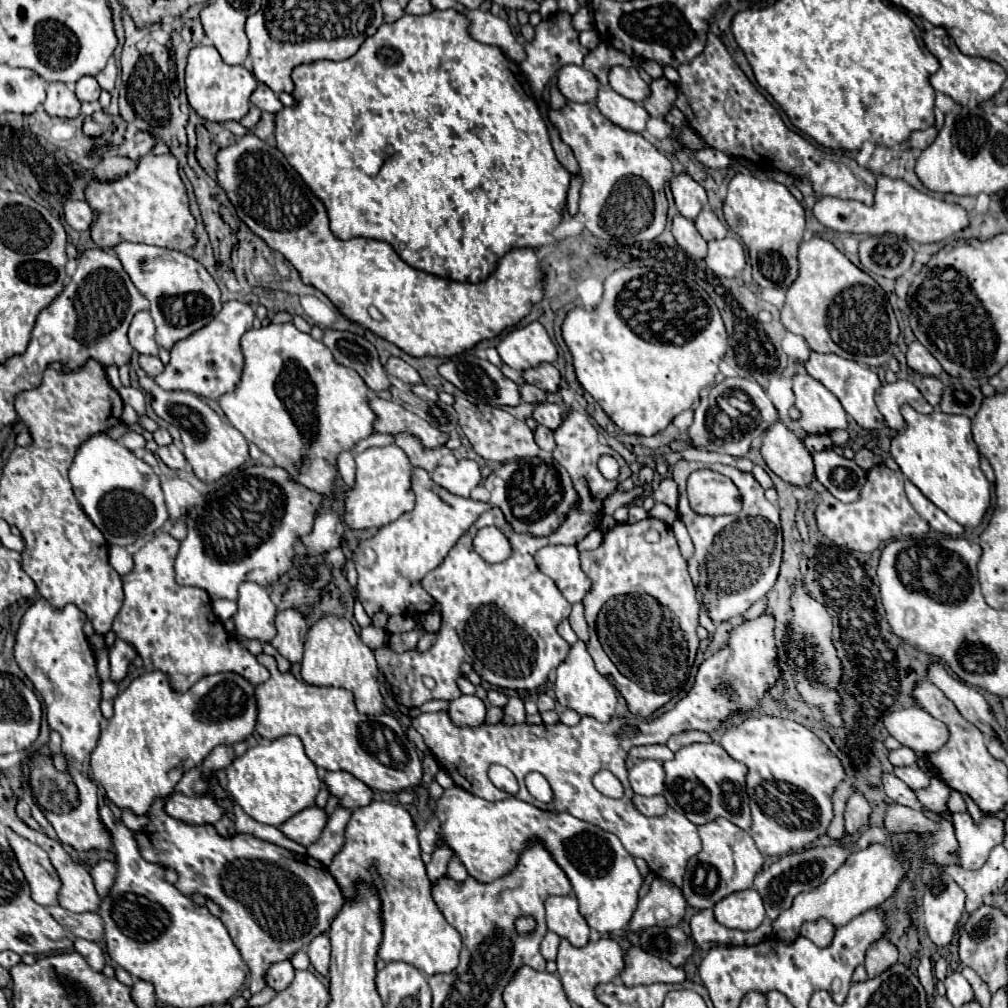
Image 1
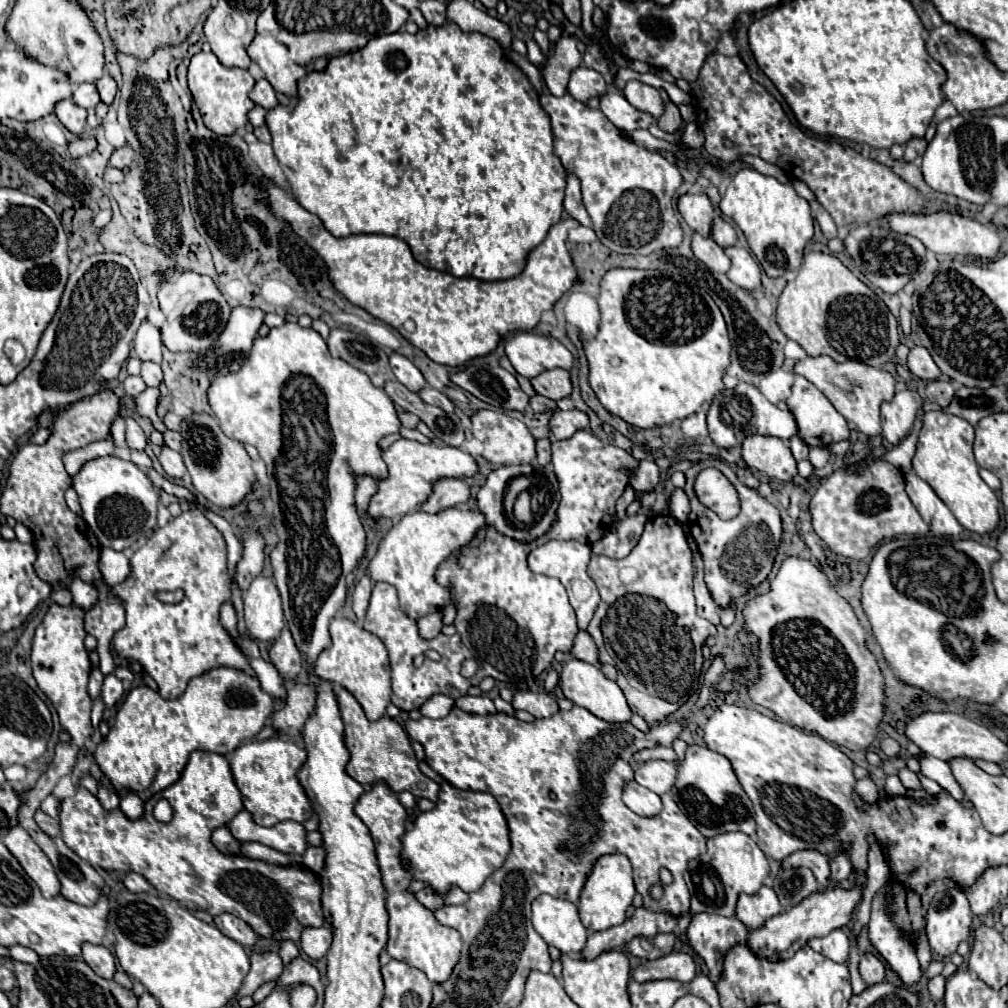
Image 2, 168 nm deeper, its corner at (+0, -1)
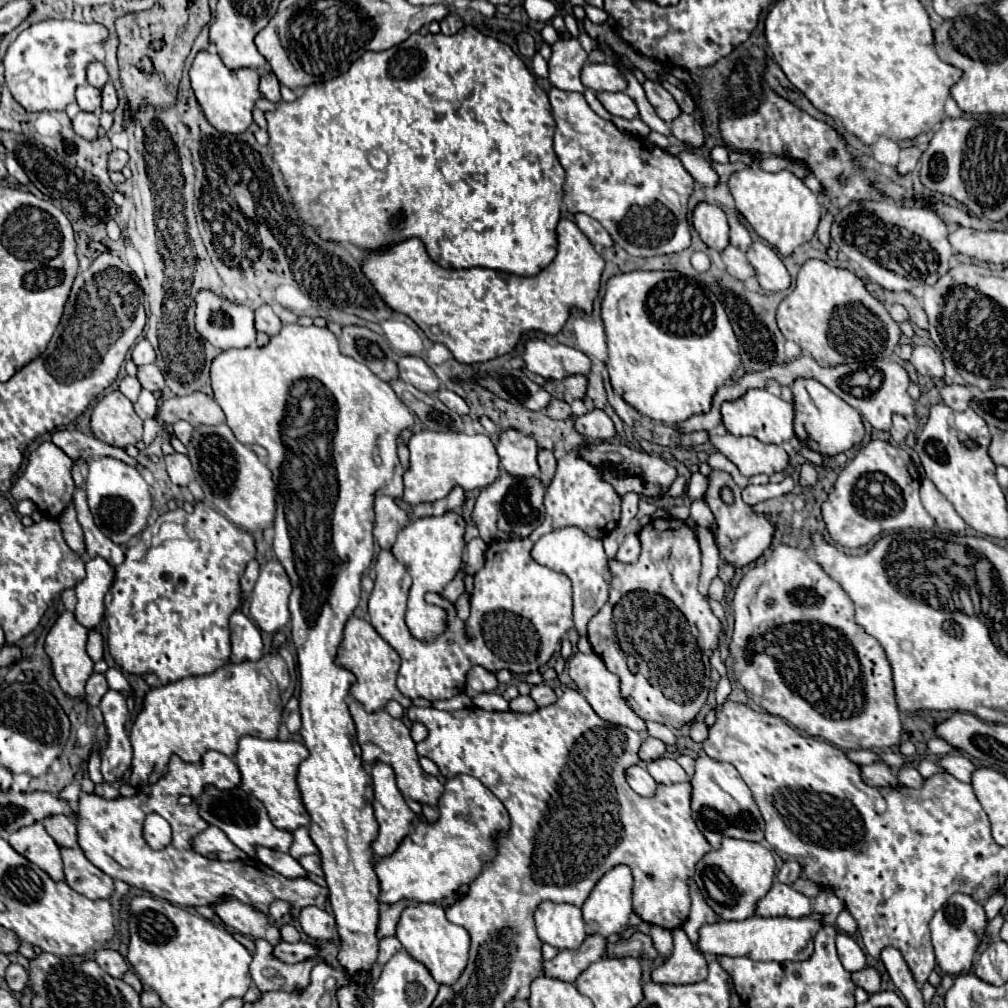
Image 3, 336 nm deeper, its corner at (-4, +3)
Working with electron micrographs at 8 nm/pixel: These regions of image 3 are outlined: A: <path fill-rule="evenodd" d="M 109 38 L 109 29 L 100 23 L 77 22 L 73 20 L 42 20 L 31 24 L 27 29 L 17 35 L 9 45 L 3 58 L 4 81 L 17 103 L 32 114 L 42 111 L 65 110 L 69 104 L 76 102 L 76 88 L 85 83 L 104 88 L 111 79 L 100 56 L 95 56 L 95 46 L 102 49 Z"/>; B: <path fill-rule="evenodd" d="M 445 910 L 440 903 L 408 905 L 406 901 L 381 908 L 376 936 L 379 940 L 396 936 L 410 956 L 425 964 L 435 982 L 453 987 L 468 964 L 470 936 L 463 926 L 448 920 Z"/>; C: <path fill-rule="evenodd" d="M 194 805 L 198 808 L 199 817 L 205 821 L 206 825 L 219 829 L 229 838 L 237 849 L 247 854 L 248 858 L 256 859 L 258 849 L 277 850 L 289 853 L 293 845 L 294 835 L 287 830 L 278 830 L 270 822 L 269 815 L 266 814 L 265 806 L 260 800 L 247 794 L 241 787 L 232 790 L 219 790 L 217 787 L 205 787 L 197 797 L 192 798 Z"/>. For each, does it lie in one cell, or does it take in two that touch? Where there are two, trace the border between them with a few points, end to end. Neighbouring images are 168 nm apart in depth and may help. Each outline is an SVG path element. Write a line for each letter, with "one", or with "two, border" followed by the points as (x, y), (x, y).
A: two, border (100, 59), (95, 60), (87, 68), (86, 79), (88, 82)
B: two, border (407, 904), (399, 915), (395, 929), (396, 935)
C: one

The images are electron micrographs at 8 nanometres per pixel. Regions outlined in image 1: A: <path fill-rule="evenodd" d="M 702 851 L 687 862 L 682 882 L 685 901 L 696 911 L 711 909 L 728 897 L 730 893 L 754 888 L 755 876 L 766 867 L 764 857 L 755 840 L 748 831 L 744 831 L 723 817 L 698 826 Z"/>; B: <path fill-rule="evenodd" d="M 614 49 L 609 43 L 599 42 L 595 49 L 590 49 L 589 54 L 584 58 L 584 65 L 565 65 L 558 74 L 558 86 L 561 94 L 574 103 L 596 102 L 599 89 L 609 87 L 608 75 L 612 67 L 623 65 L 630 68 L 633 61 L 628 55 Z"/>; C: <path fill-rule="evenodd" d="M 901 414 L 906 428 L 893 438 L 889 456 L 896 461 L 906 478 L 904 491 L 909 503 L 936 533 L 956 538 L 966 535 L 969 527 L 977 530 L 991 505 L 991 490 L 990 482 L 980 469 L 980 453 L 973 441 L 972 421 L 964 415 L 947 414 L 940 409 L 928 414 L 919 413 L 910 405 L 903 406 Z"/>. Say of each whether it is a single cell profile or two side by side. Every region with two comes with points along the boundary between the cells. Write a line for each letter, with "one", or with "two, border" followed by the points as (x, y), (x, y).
A: one
B: two, border (581, 66), (586, 68), (601, 86)
C: two, border (906, 479), (908, 478), (932, 502), (944, 510), (965, 530)

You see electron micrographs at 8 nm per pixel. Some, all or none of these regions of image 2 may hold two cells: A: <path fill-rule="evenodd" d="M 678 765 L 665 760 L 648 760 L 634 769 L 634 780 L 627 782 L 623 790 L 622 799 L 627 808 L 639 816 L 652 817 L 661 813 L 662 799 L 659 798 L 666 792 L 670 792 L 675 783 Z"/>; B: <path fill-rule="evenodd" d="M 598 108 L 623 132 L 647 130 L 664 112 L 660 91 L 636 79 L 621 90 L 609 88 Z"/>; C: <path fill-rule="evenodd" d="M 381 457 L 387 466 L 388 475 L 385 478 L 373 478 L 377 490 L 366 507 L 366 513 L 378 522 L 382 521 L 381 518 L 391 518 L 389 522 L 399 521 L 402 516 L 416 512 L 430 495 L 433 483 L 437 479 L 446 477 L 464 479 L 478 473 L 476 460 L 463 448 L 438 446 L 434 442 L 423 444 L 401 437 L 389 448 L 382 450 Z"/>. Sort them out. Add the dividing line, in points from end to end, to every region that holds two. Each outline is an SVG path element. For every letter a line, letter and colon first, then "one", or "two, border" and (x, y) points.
A: two, border (634, 781), (654, 791), (659, 796)
B: two, border (621, 90), (622, 94), (633, 105), (646, 111), (655, 121)
C: one

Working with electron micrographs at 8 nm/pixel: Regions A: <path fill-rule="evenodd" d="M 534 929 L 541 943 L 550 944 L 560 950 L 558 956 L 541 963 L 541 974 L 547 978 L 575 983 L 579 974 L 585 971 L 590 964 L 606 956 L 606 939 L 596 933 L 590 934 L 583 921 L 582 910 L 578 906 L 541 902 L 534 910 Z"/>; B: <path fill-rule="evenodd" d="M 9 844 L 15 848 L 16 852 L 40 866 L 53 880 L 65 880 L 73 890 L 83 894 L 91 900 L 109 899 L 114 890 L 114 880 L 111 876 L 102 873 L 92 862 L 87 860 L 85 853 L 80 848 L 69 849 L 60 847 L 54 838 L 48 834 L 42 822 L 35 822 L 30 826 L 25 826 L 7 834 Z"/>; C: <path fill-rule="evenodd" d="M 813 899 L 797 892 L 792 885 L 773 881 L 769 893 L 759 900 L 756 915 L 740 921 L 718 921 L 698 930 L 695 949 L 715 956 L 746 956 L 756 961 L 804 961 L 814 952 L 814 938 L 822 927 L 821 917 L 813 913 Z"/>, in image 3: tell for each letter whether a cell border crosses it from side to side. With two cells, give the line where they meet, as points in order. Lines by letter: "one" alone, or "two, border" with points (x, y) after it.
A: two, border (589, 933), (576, 948), (565, 948), (560, 951)
B: two, border (61, 847), (60, 853), (63, 862), (64, 878)
C: two, border (812, 913), (797, 918), (756, 915)

